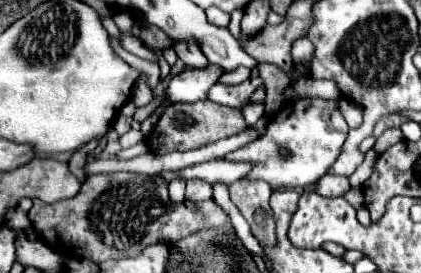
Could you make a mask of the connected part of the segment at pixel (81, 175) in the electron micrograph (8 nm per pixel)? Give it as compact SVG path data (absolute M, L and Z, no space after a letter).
M75 151L73 157L69 159L69 169L73 171L73 175L83 183L87 179L87 171L85 171L85 165L87 165L87 155L83 151Z

